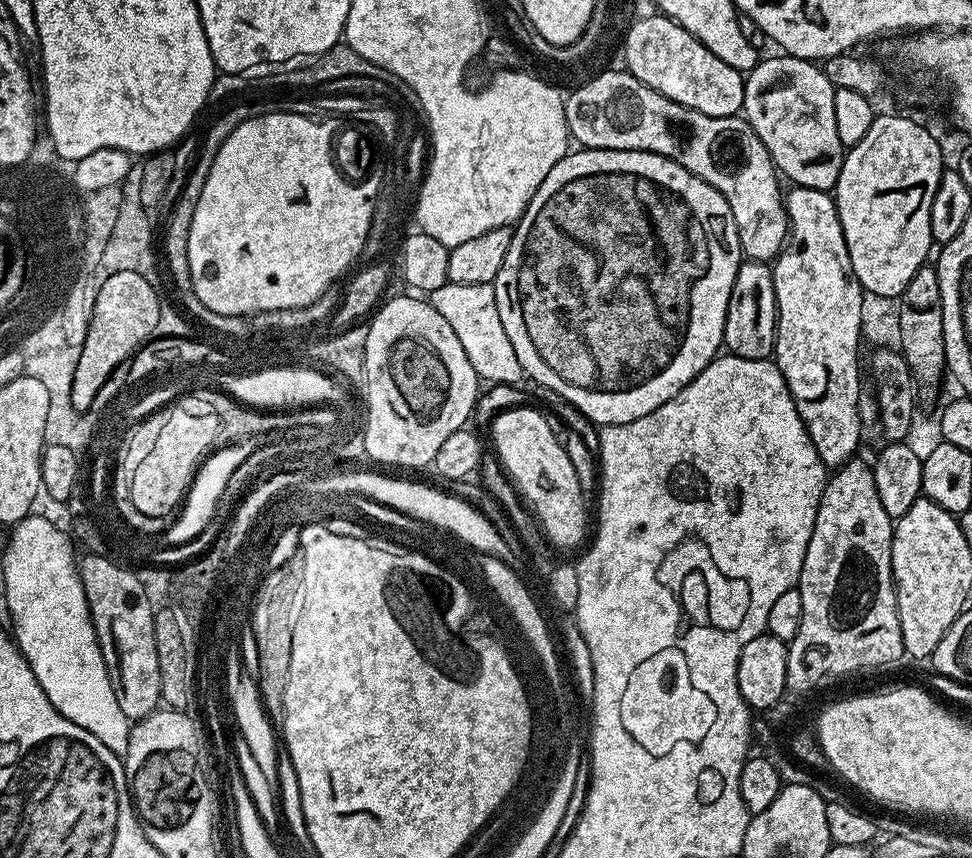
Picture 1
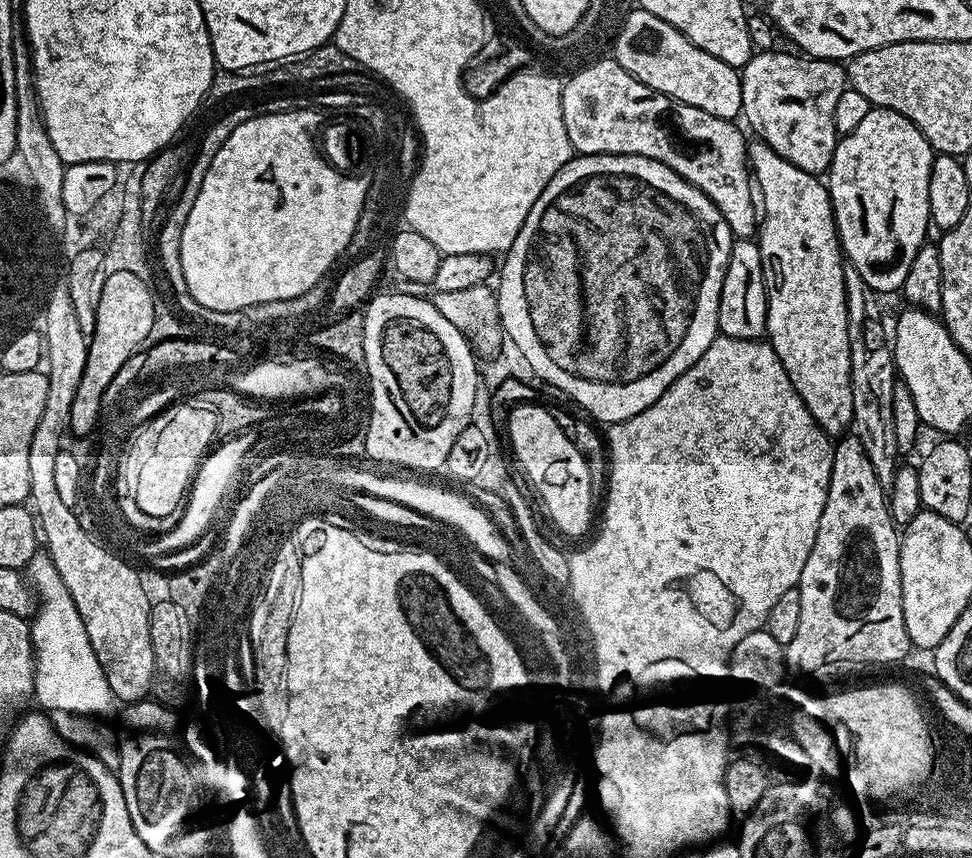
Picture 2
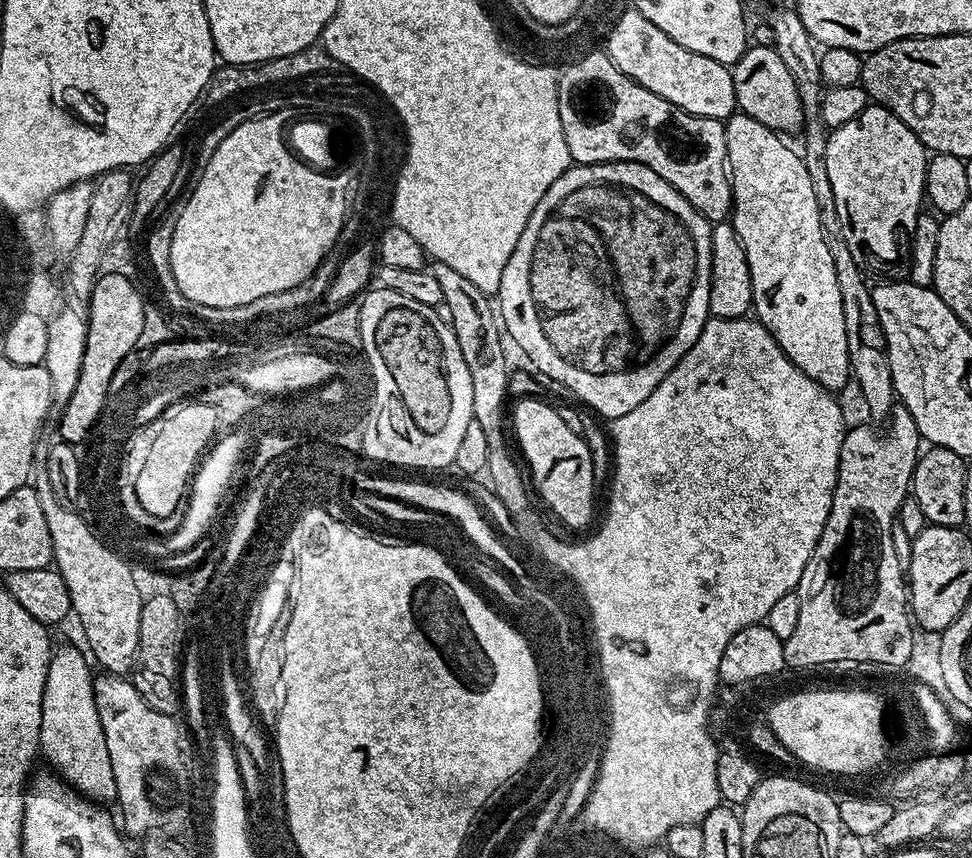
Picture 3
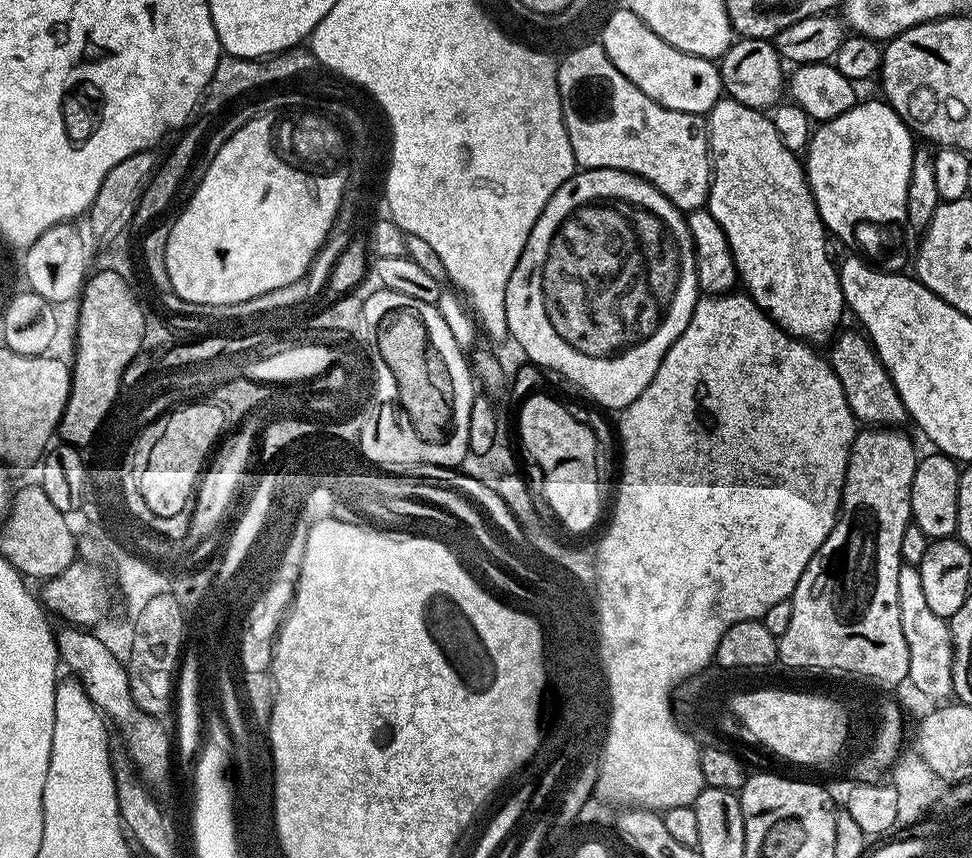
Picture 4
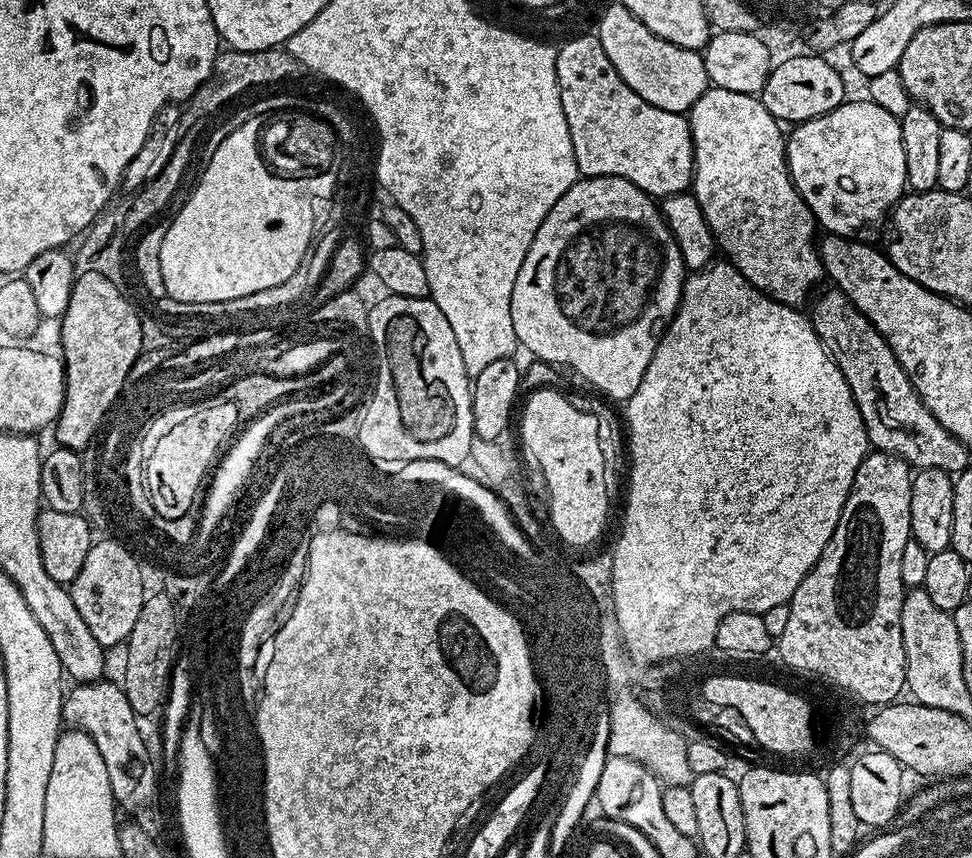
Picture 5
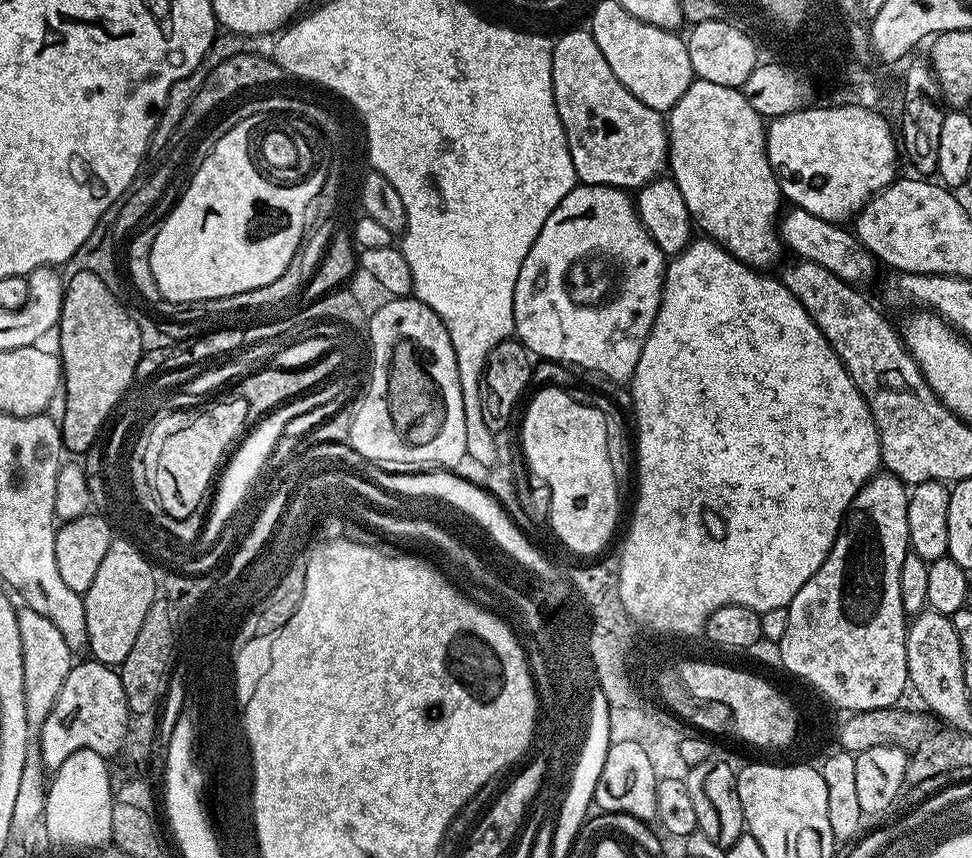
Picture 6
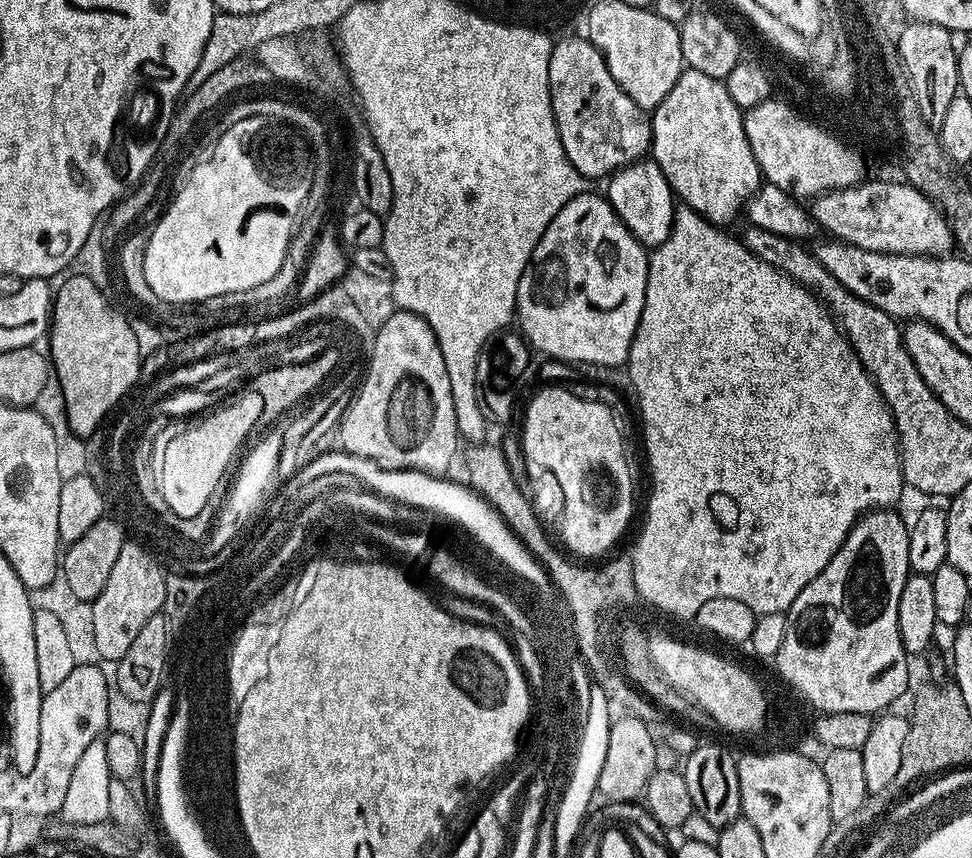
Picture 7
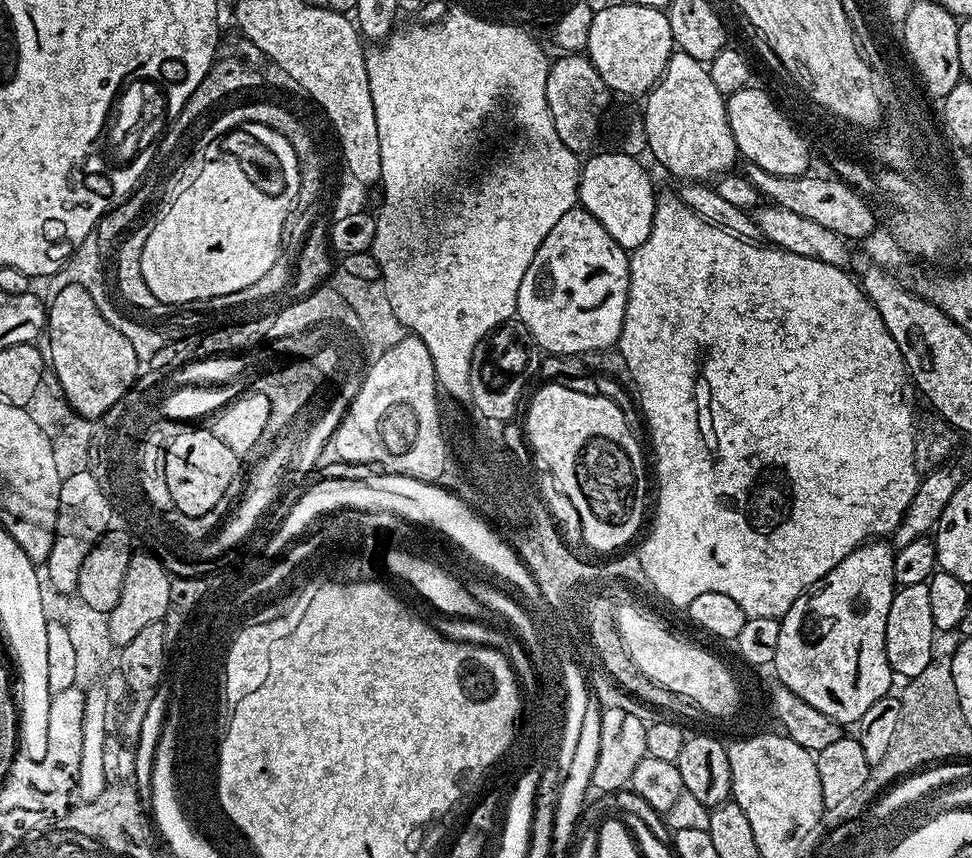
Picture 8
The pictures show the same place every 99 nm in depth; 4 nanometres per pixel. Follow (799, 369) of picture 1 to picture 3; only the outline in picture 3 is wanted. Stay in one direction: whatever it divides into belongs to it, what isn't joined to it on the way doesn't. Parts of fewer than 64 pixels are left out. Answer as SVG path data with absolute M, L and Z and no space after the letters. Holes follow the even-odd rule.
M741 111L728 117L724 133L728 175L732 182L730 223L742 242L742 250L746 250L746 262L750 262L755 319L766 326L790 362L797 364L807 376L824 388L837 390L850 380L846 319L834 260L830 256L830 247L826 246L826 238L823 237L817 199L814 198L813 183L804 165L804 157L784 141L787 139L783 135L773 128L762 126L762 122Z

